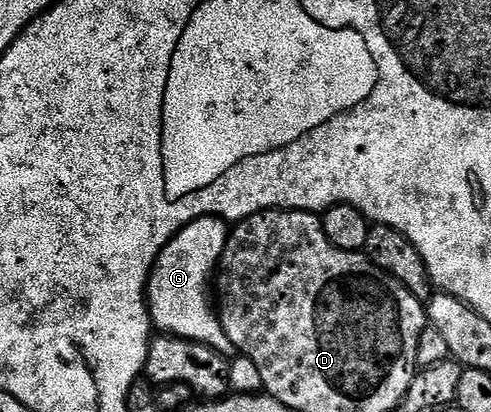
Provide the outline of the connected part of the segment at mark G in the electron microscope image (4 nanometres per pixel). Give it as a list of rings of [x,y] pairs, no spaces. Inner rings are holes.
[[[201,217],[185,225],[160,251],[146,287],[150,320],[159,334],[204,343],[218,353],[235,352],[234,344],[224,335],[211,290],[206,290],[206,280],[215,276],[230,231],[231,226],[220,217]]]

